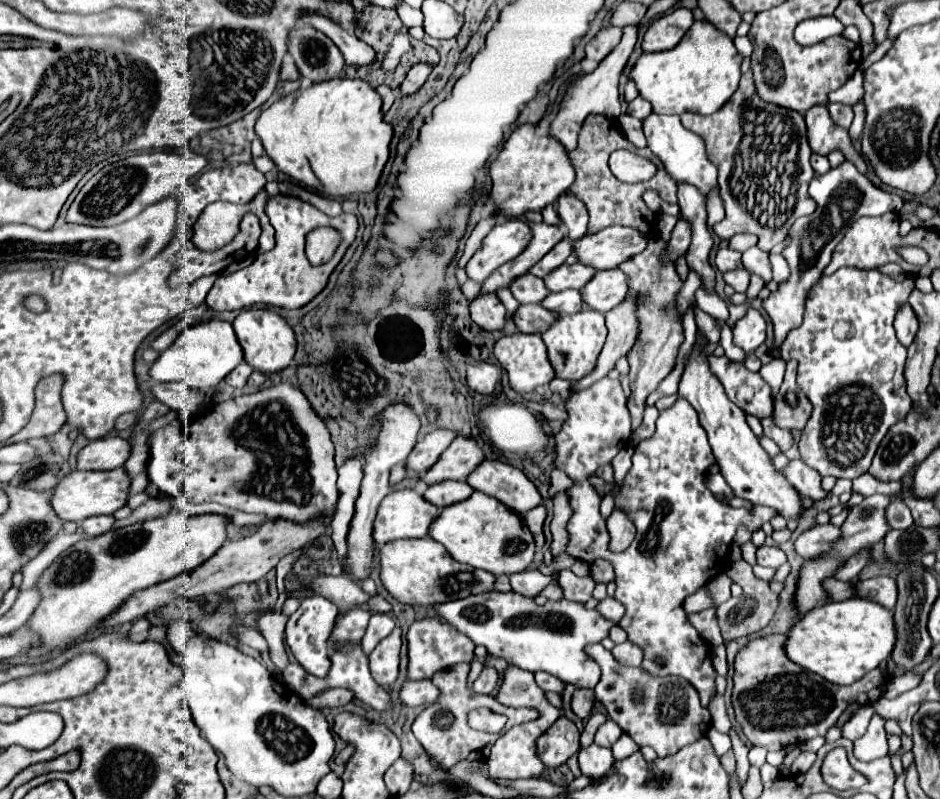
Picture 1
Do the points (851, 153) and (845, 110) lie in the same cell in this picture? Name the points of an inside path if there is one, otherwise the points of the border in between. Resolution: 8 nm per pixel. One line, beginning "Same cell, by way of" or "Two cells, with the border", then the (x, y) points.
Two cells, with the border (828, 104), (828, 112), (831, 114), (831, 119), (837, 125), (840, 125), (840, 128), (845, 128), (848, 130)

